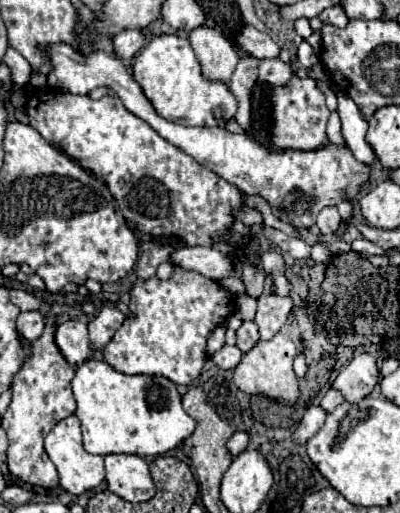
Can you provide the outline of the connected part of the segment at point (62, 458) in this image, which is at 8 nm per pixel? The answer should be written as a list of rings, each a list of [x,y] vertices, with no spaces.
[[[75,415],[59,421],[51,429],[51,433],[45,437],[45,451],[47,451],[49,459],[55,463],[57,471],[59,471],[59,485],[71,495],[81,495],[85,491],[91,491],[91,489],[99,487],[101,481],[105,479],[103,457],[101,455],[91,455],[83,449],[81,427],[79,427],[79,419]]]

